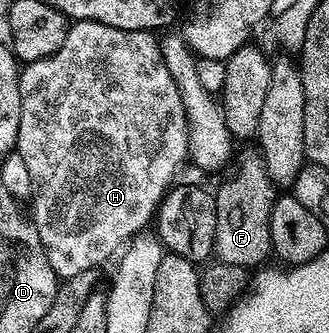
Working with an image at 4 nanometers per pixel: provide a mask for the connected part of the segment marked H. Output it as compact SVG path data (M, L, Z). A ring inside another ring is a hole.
M78 21L69 24L66 43L62 43L62 47L54 51L54 55L46 59L29 61L20 69L20 102L22 103L22 119L18 123L16 149L26 161L26 168L32 180L31 220L42 239L46 259L50 259L50 267L54 267L57 278L67 279L74 275L82 275L82 271L96 269L103 261L110 260L112 256L115 258L128 242L147 226L144 224L147 221L149 224L155 218L165 193L172 188L178 174L185 168L189 160L188 125L182 98L175 81L171 79L166 69L166 63L163 62L159 42L151 32L143 29L126 31L97 21Z

